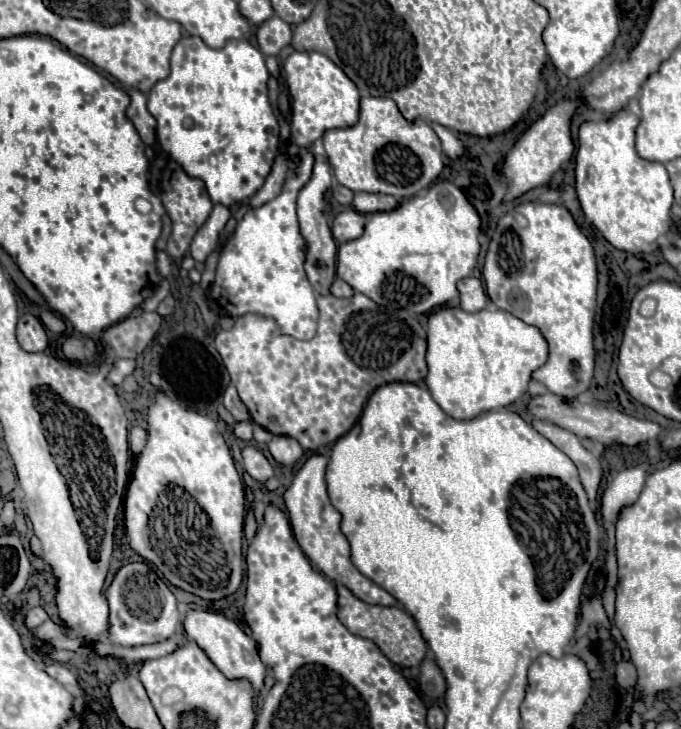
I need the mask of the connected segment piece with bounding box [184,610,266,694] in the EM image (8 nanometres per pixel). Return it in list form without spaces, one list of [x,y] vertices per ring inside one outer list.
[[[192,610],[192,612],[186,614],[184,630],[186,630],[188,638],[194,640],[206,652],[206,656],[214,662],[214,666],[228,680],[246,678],[252,684],[256,694],[262,692],[264,676],[266,676],[266,666],[260,660],[258,644],[256,644],[254,638],[244,634],[244,630],[234,620],[230,620],[230,618],[222,616],[222,614],[216,614],[216,612],[208,612],[208,610]]]

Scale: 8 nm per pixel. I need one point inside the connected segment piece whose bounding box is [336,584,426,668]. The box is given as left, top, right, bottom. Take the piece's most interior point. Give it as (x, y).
(391, 629)

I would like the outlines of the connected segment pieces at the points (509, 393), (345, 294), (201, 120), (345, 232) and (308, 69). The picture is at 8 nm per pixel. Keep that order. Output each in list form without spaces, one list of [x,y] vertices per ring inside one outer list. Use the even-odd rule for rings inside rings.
[[[440,308],[428,318],[428,376],[426,386],[438,406],[456,420],[472,420],[482,412],[506,408],[528,394],[532,372],[548,358],[548,342],[536,326],[528,326],[520,318],[504,310],[464,312],[460,308]]]
[[[336,278],[334,284],[332,284],[332,296],[338,296],[338,298],[352,298],[352,296],[354,296],[354,290],[352,290],[352,286],[348,286],[344,280]]]
[[[184,36],[184,38],[176,44],[176,48],[174,48],[174,52],[172,52],[170,66],[172,66],[172,70],[170,70],[168,78],[156,82],[156,84],[152,86],[152,90],[150,90],[150,94],[148,94],[148,110],[150,110],[150,114],[152,114],[152,116],[156,118],[156,122],[158,122],[158,124],[156,124],[156,134],[158,134],[160,146],[186,170],[188,176],[200,178],[200,180],[206,184],[206,190],[208,190],[208,194],[210,194],[210,198],[212,198],[214,204],[230,206],[232,202],[246,200],[246,198],[254,196],[254,194],[260,190],[260,186],[264,184],[266,176],[270,174],[272,164],[274,164],[274,160],[276,160],[276,154],[278,154],[278,144],[280,144],[280,136],[278,136],[278,134],[280,134],[280,132],[278,132],[280,126],[278,126],[278,120],[276,120],[276,116],[274,116],[274,112],[272,112],[272,106],[270,106],[270,100],[268,100],[268,78],[270,78],[270,74],[268,74],[268,68],[266,68],[266,64],[264,64],[262,52],[260,52],[254,44],[250,44],[250,42],[226,42],[224,48],[214,50],[214,48],[206,46],[198,36]]]
[[[354,208],[342,210],[332,224],[332,234],[336,238],[336,242],[348,242],[348,240],[356,240],[364,234],[364,224],[366,224],[366,216],[356,212]]]
[[[292,52],[284,64],[284,80],[292,96],[292,140],[300,148],[310,148],[326,130],[348,128],[358,122],[360,94],[354,82],[324,54],[320,52]]]

